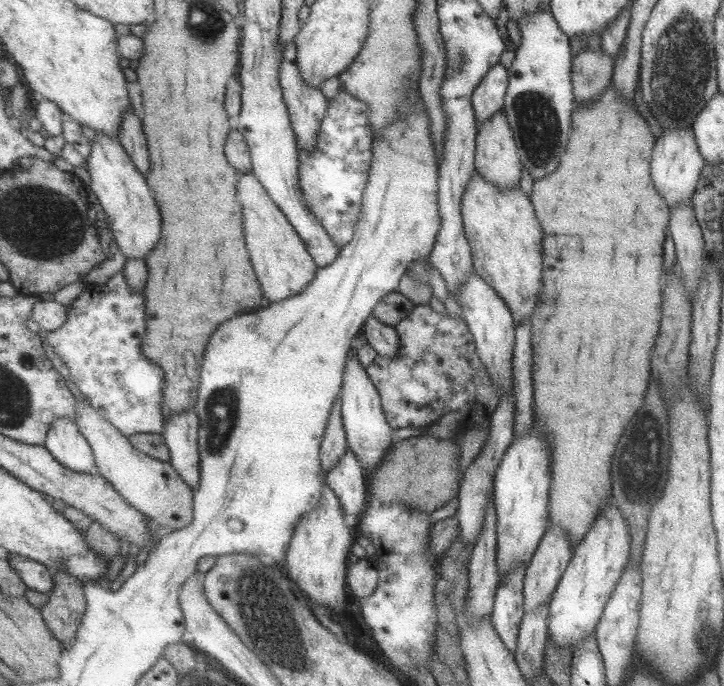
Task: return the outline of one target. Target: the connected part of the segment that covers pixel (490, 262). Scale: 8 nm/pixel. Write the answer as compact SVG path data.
M475 172L464 191L461 213L473 254L473 270L510 308L514 323L532 317L542 290L544 231L530 197L522 189L498 188Z

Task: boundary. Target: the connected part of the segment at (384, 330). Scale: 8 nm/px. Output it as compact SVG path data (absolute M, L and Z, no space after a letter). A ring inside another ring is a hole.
M370 316L362 333L369 345L377 352L377 357L396 359L401 349L401 338L396 328Z

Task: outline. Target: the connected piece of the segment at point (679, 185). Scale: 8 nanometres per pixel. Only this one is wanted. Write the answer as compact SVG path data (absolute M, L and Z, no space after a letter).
M685 126L680 130L664 130L658 139L651 154L651 179L657 193L666 201L670 209L693 198L699 178L707 162L702 158L692 126Z

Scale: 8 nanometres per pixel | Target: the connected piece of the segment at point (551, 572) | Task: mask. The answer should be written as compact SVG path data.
M551 526L544 533L534 556L525 568L523 584L525 612L532 612L541 604L551 601L553 592L573 555L574 548L568 537L559 528Z

